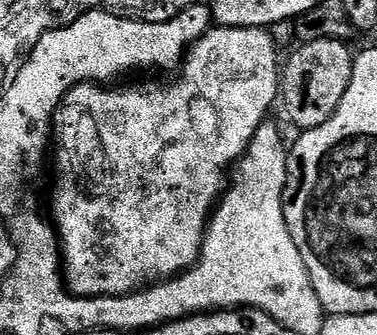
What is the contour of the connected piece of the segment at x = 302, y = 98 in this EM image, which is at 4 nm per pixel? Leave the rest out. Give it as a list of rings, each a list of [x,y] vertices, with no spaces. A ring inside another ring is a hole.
[[[320,40],[306,44],[298,43],[288,53],[289,61],[286,64],[284,61],[281,74],[279,100],[282,105],[285,103],[285,112],[297,130],[323,126],[323,122],[327,122],[335,114],[339,102],[343,102],[343,94],[347,94],[347,86],[353,73],[354,53],[349,52],[349,47],[350,45],[344,40]]]

